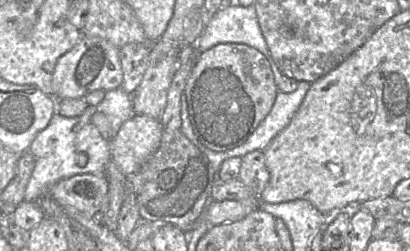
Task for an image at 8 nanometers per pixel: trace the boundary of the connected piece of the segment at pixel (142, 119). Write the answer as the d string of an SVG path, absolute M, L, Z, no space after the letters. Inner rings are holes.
M135 114L110 143L112 161L123 174L134 174L159 148L162 133L159 120Z

